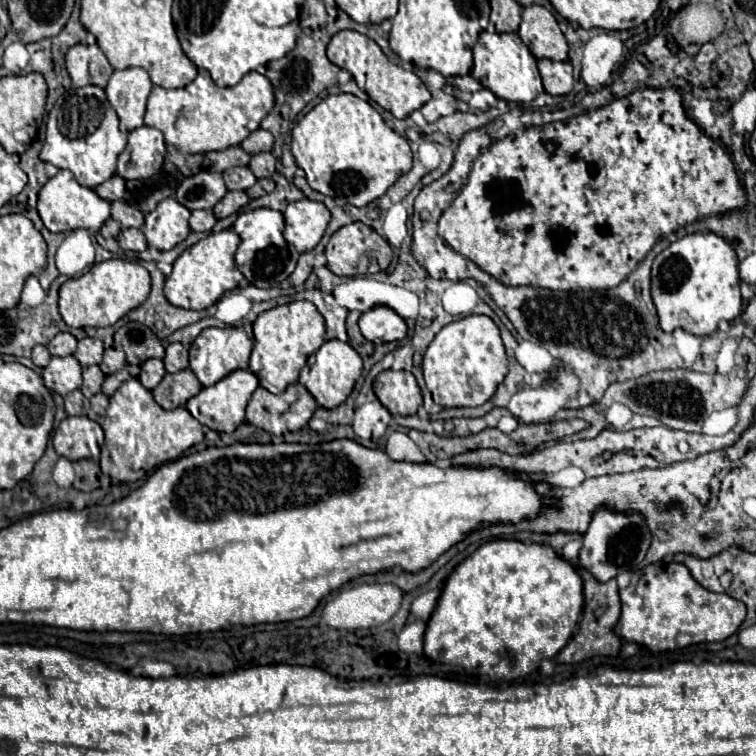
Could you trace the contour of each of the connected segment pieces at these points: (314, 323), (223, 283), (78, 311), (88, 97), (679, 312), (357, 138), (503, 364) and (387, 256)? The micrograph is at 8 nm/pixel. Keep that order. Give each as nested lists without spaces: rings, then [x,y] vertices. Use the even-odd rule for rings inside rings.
[[[290,302],[262,312],[254,322],[254,350],[250,356],[250,370],[258,376],[260,384],[274,392],[282,394],[290,384],[298,380],[300,368],[306,364],[308,356],[314,354],[326,338],[324,316],[312,302]]]
[[[222,230],[222,232],[212,232],[204,240],[196,242],[192,248],[184,250],[180,258],[174,262],[172,274],[166,278],[164,294],[170,304],[186,310],[204,310],[210,308],[218,298],[234,290],[240,280],[244,280],[242,272],[236,268],[234,254],[240,244],[240,236],[236,236],[234,230]]]
[[[110,258],[94,264],[84,276],[70,278],[60,288],[60,314],[72,328],[100,328],[116,324],[124,314],[144,304],[150,294],[150,274],[140,262]]]
[[[98,86],[72,88],[64,92],[52,106],[46,122],[46,140],[40,160],[70,170],[78,184],[96,188],[116,172],[116,160],[126,148],[126,134],[118,128],[118,116]]]
[[[712,232],[678,238],[654,258],[650,292],[664,332],[682,328],[708,338],[716,334],[720,320],[736,320],[742,312],[738,256],[724,238]]]
[[[354,94],[326,96],[292,128],[292,154],[306,172],[308,184],[320,194],[344,198],[352,206],[366,206],[412,168],[412,150],[382,116]]]
[[[476,314],[444,326],[430,342],[424,354],[422,370],[434,402],[442,408],[482,406],[496,394],[498,384],[502,384],[508,374],[506,348],[498,326],[492,318]]]
[[[352,222],[348,226],[342,226],[330,238],[330,242],[326,246],[326,258],[328,258],[328,268],[336,276],[354,278],[354,276],[362,276],[366,272],[370,272],[370,274],[384,272],[392,262],[392,248],[374,228],[360,224],[360,222]]]

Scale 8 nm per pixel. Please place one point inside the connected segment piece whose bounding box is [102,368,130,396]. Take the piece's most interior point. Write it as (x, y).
(112, 383)

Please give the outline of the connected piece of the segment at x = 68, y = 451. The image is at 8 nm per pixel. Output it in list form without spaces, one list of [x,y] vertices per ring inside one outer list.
[[[66,416],[54,430],[52,442],[58,456],[68,460],[97,459],[104,441],[101,426],[86,416]]]

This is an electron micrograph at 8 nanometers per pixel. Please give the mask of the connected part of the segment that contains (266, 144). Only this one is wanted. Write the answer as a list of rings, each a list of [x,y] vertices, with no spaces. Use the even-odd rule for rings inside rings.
[[[258,128],[256,132],[252,132],[240,146],[250,154],[260,154],[260,152],[270,152],[272,150],[272,144],[274,144],[274,136],[268,132],[268,130],[262,130]]]

